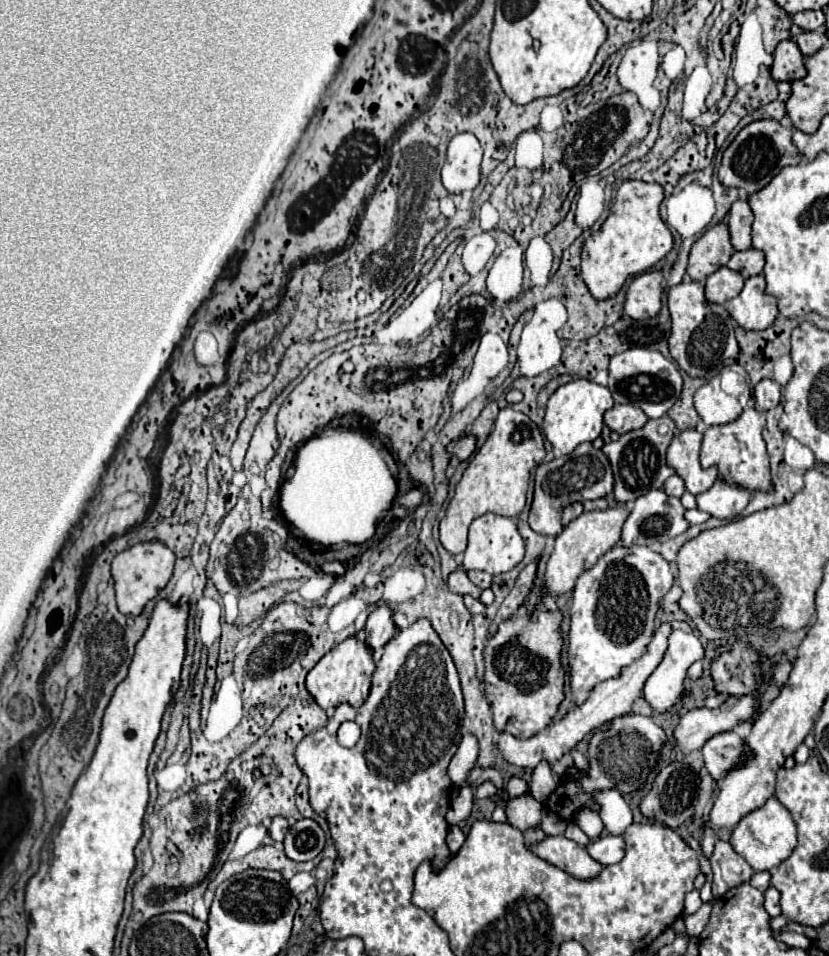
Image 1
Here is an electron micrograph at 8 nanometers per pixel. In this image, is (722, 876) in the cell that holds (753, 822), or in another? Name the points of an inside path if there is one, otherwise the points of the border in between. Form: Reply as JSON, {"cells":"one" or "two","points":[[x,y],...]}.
{"cells":"two","points":[[729,842],[733,846],[733,850],[739,856],[742,856],[755,872]]}

